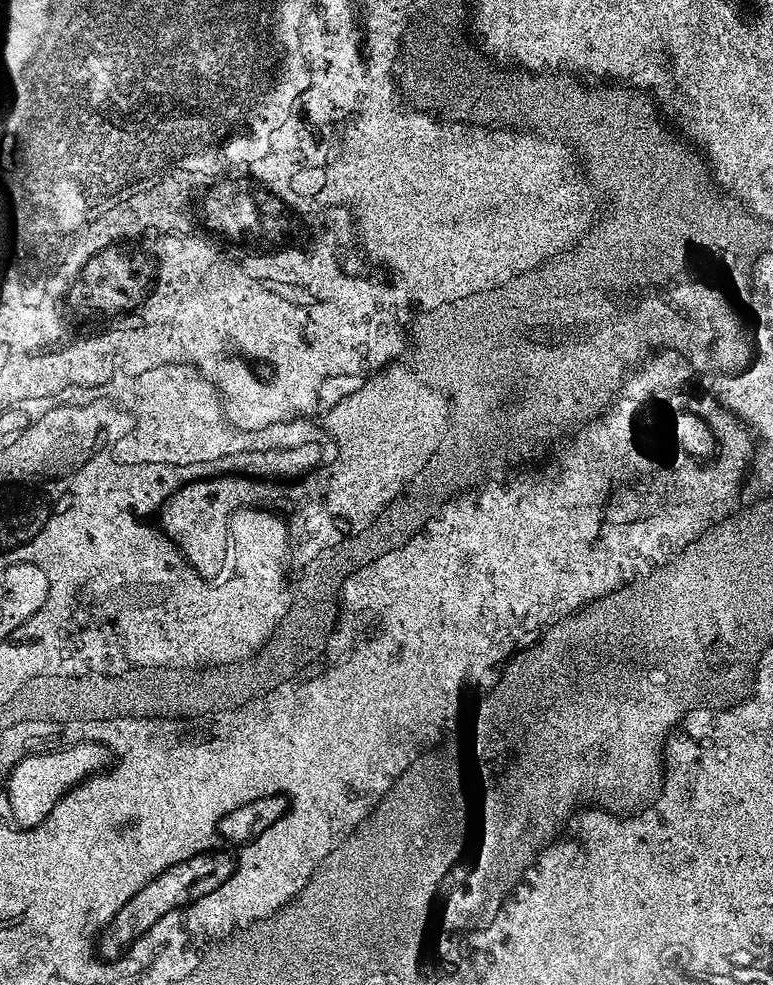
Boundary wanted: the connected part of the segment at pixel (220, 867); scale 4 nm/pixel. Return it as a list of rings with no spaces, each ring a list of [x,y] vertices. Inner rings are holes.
[[[236,844],[236,856],[232,856],[228,864],[220,860],[220,852],[210,850],[189,857],[185,861],[177,861],[164,871],[162,878],[158,878],[150,888],[146,888],[138,898],[125,901],[124,912],[120,916],[126,916],[126,940],[132,940],[138,932],[142,932],[138,930],[138,916],[152,916],[160,922],[166,916],[174,918],[174,914],[183,914],[185,910],[200,904],[201,900],[209,900],[210,897],[216,896],[216,892],[220,892],[220,888],[224,888],[224,884],[228,884],[228,880],[236,876],[232,868],[240,868],[240,864],[244,864],[244,844]]]

